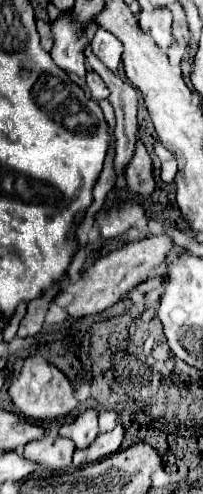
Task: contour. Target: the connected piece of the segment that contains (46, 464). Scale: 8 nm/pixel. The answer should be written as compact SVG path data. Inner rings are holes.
M43 437L39 441L31 441L23 449L23 457L41 465L49 471L59 471L71 465L75 445L63 437Z

